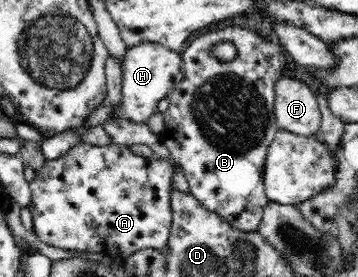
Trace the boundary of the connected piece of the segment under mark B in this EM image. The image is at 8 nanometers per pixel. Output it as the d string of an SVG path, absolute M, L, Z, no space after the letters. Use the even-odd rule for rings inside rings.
M235 24L195 38L181 55L185 76L168 96L169 107L163 113L165 130L159 137L168 148L171 159L185 172L190 193L205 208L242 232L258 230L264 206L270 201L265 194L263 176L267 149L281 130L274 113L274 82L282 76L287 61L280 46ZM223 40L231 41L237 49L237 58L231 62L222 62L210 54L213 46Z

